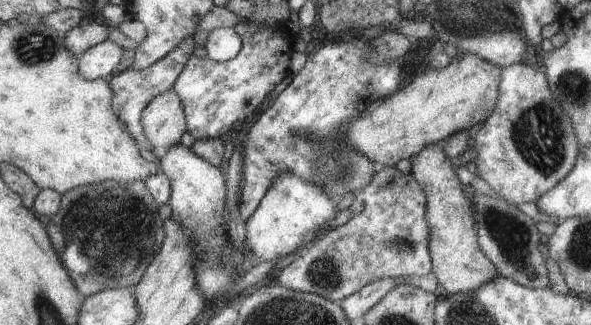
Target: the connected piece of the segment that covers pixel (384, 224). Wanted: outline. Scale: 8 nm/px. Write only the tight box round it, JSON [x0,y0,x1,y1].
[271,166,433,302]

